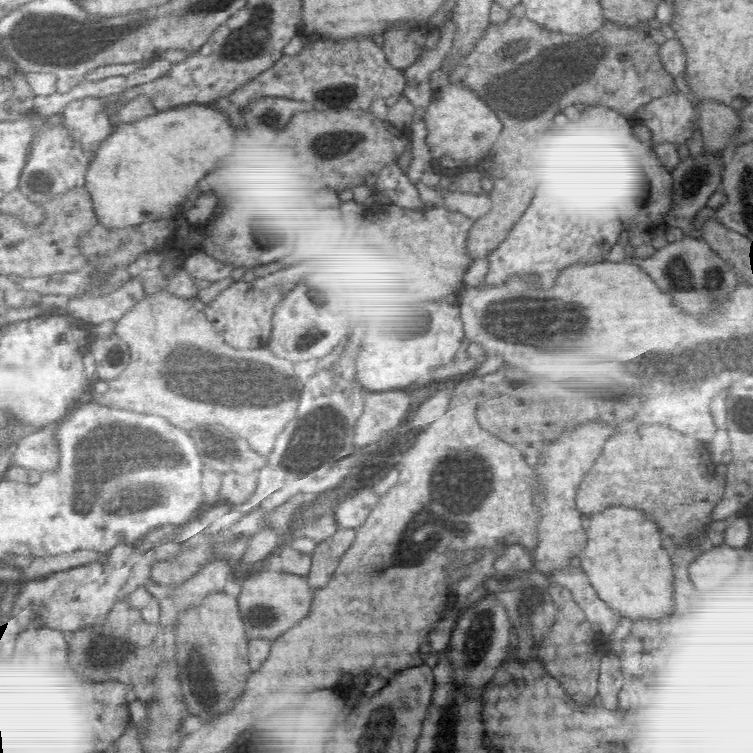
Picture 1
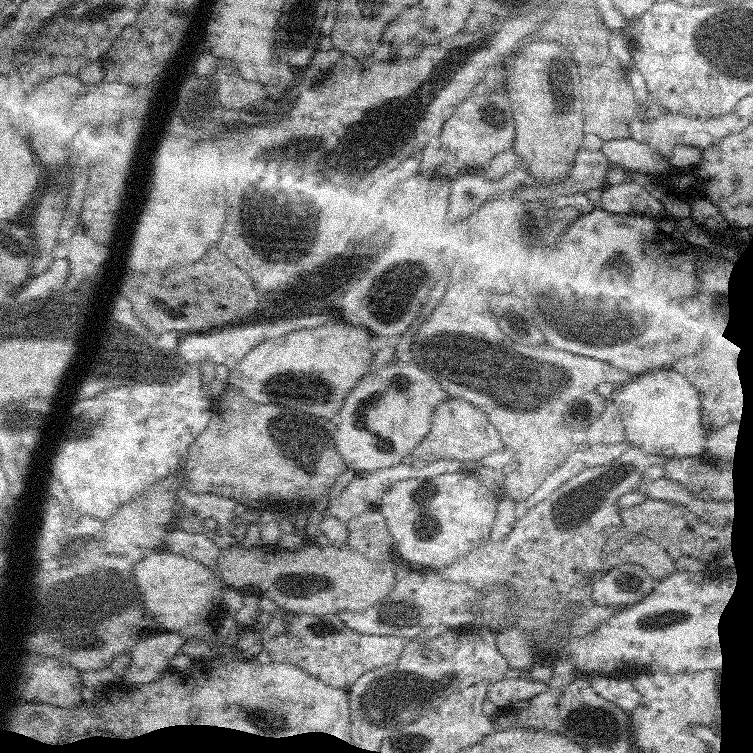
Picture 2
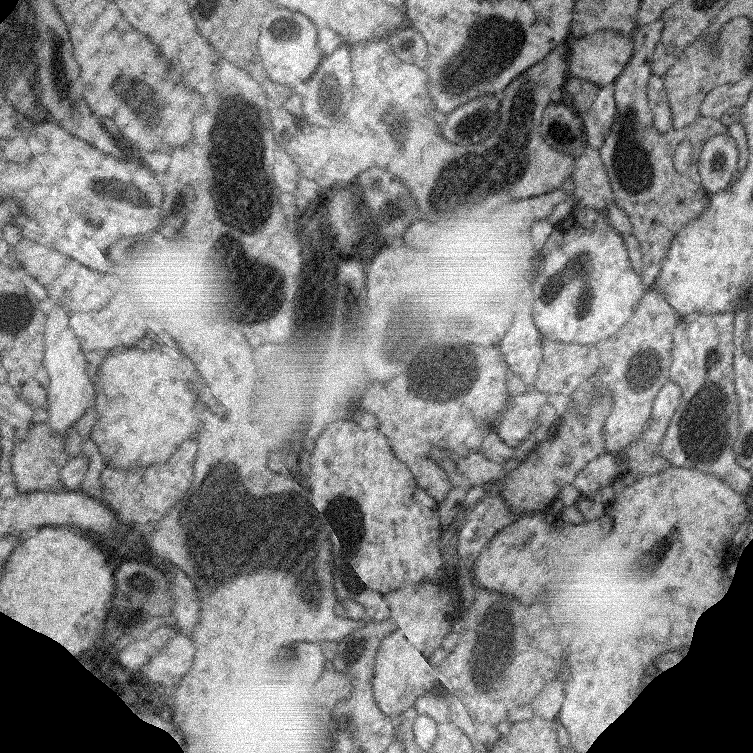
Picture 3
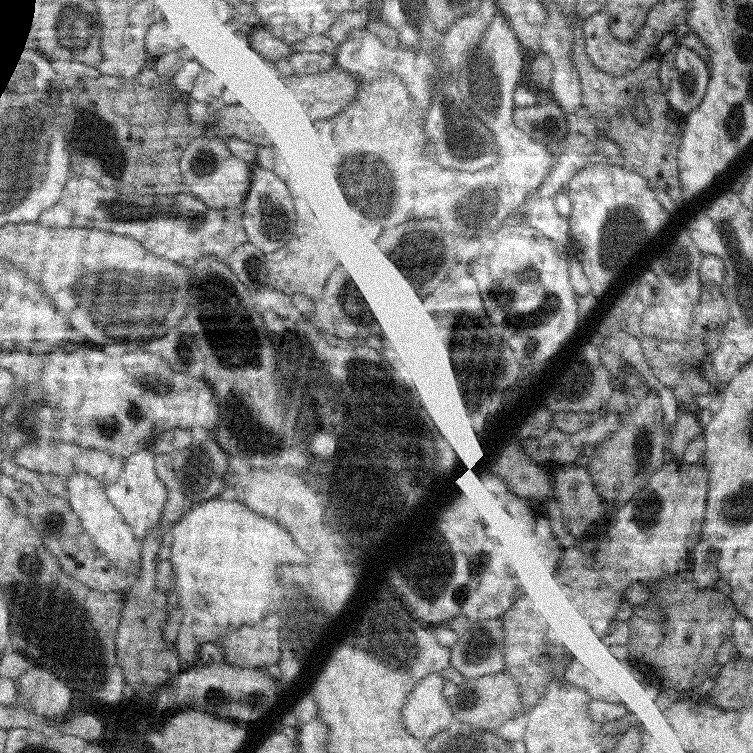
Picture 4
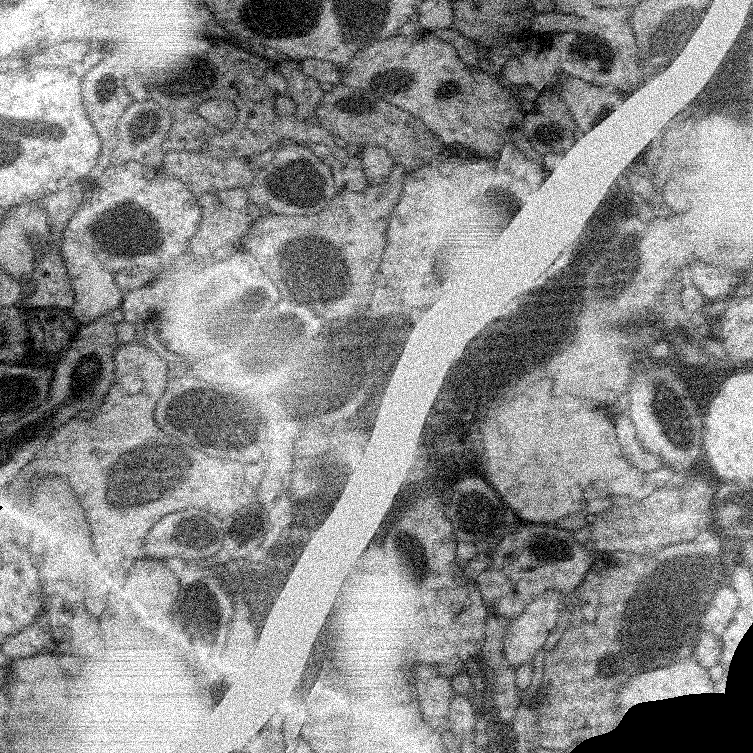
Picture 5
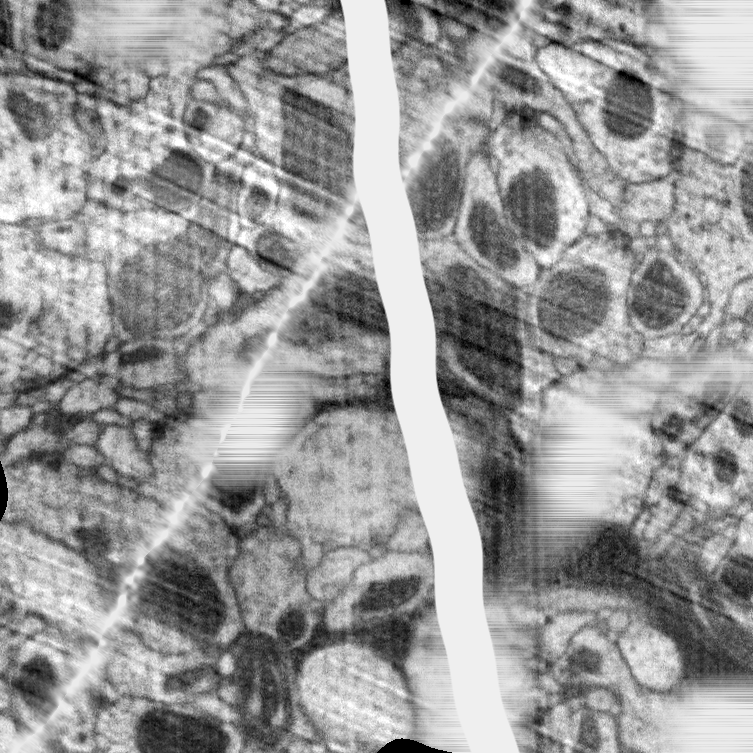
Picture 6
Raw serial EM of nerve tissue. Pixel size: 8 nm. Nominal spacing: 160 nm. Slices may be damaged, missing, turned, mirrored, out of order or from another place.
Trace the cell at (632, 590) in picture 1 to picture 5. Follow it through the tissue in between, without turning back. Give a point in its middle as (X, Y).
(549, 458)

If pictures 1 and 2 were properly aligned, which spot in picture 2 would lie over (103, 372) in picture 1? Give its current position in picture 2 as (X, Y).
(601, 391)

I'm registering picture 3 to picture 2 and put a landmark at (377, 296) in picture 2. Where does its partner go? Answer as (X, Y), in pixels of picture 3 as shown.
(354, 236)

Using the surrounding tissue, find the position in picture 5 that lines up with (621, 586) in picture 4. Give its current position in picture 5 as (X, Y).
(460, 89)

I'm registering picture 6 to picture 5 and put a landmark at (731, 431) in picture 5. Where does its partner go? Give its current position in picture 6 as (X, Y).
(334, 670)

